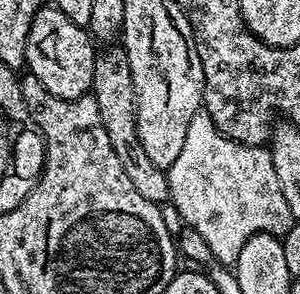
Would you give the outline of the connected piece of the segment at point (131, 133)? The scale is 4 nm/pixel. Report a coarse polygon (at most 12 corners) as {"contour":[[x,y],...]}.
{"contour":[[119,45],[95,57],[90,94],[109,145],[145,201],[170,200],[167,171],[137,133],[137,97]]}

